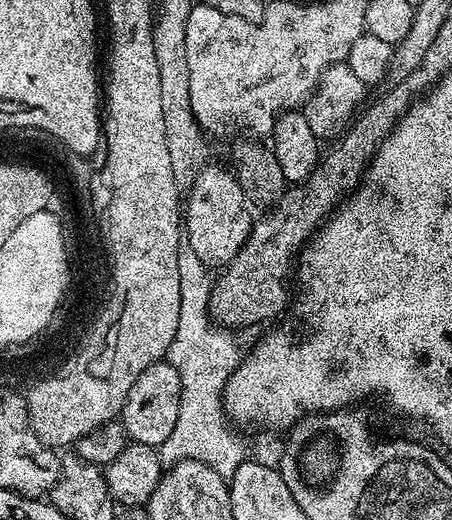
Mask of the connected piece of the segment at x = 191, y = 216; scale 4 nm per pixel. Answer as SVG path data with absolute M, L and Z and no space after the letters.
M208 165L193 177L182 209L182 229L186 234L186 244L194 247L194 255L198 255L204 265L223 267L230 264L246 243L253 220L253 210L236 182L235 172L228 170L227 173L220 165Z

